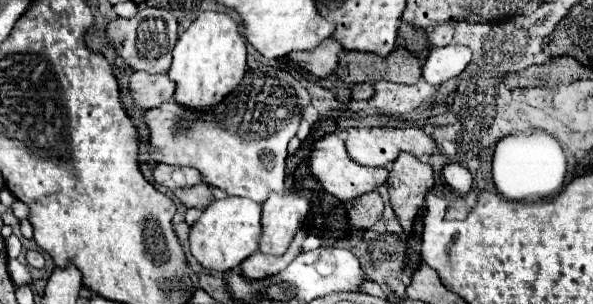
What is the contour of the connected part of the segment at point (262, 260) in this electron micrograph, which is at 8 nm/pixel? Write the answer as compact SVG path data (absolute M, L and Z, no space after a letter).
M299 230L291 242L291 246L287 248L285 254L281 256L271 256L271 254L263 254L263 252L255 252L251 254L243 264L241 264L241 272L247 276L247 278L267 278L267 276L273 276L281 270L285 270L291 260L303 252L303 240L305 240L305 230Z

